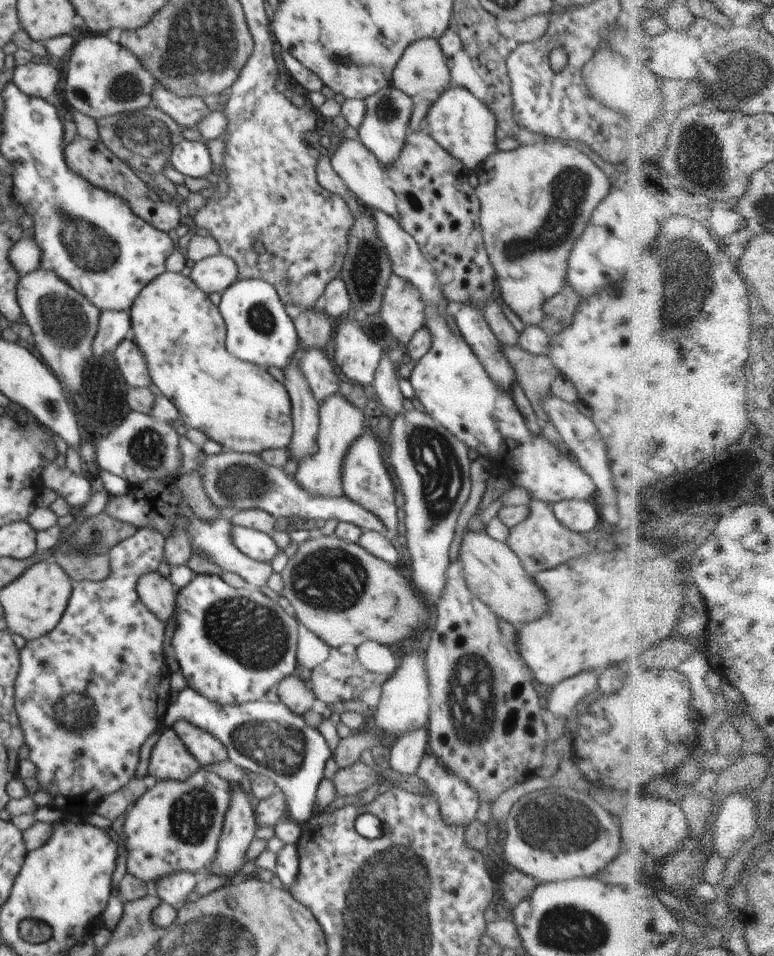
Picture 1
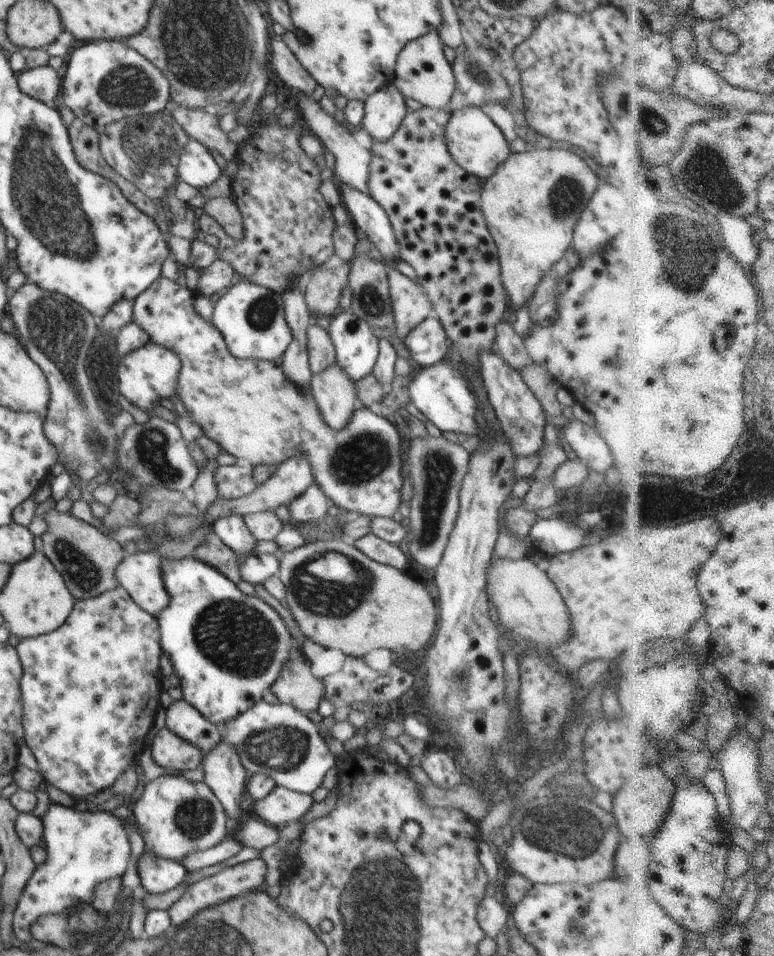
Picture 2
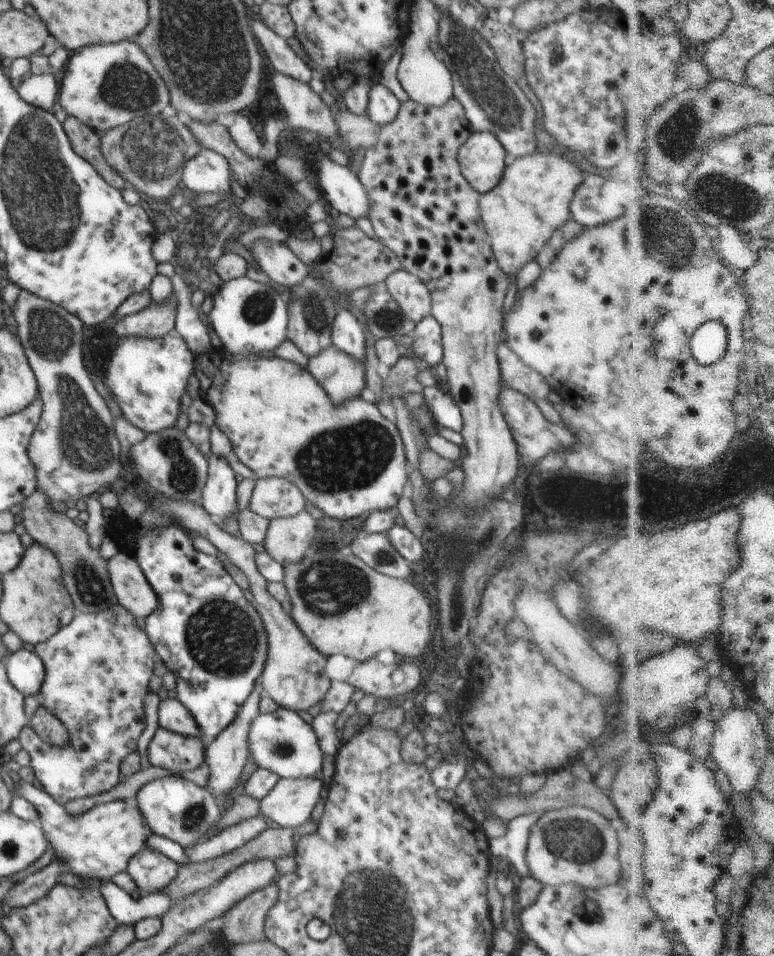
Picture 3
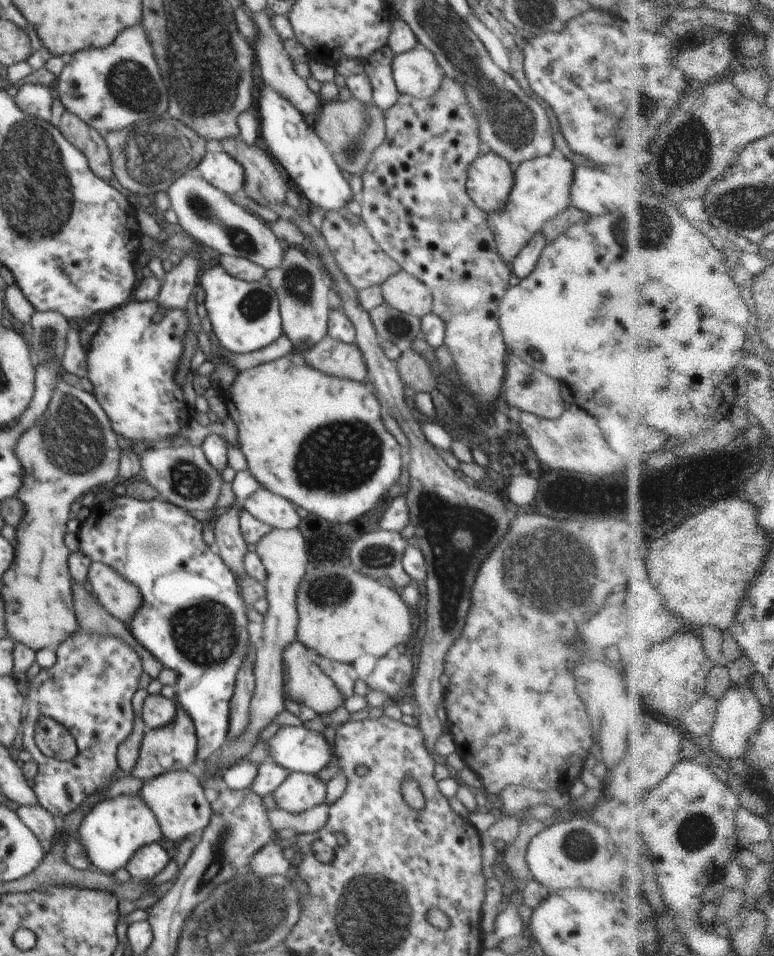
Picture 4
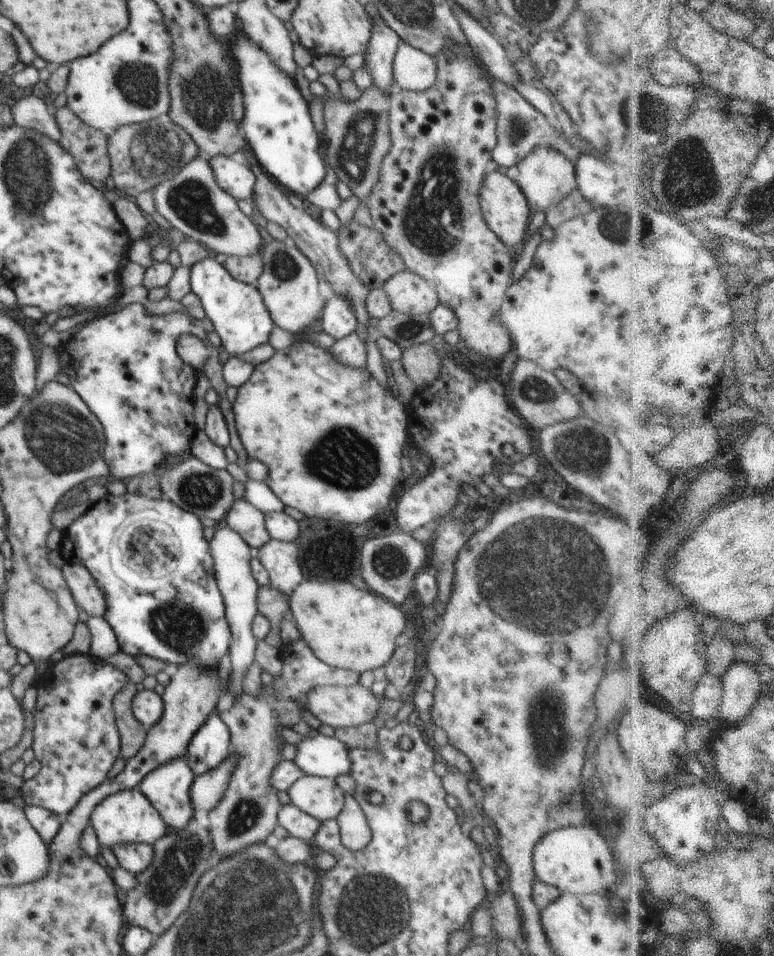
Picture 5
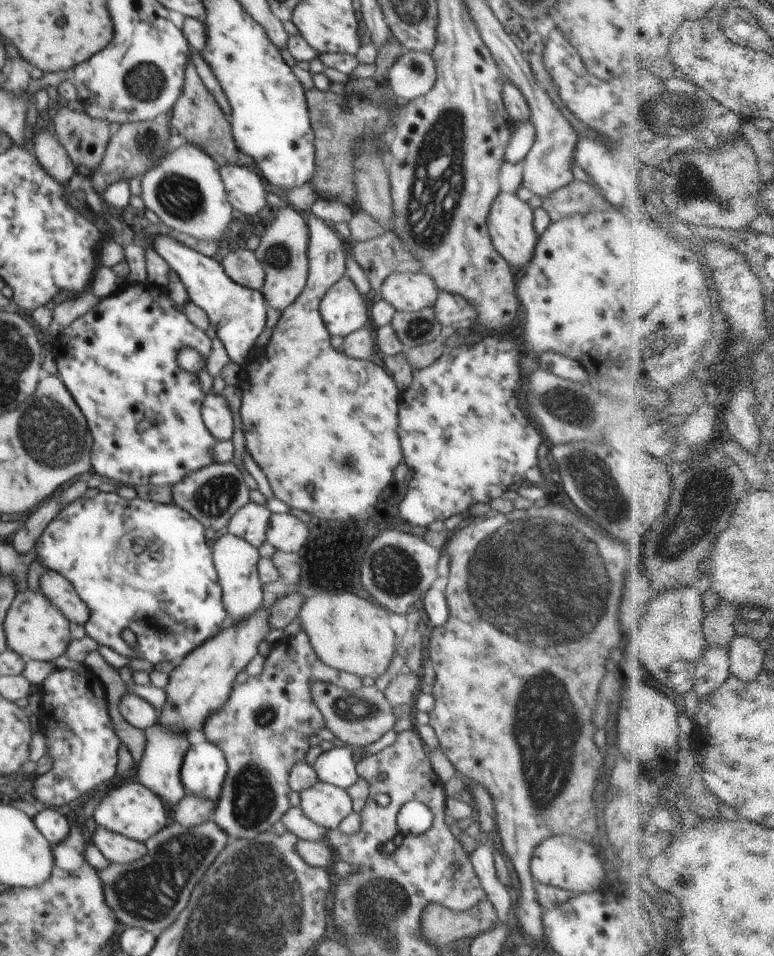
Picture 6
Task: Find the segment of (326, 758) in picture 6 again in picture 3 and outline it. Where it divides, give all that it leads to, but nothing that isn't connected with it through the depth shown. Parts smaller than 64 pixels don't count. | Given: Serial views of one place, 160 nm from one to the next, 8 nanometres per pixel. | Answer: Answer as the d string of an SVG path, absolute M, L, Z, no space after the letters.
M280 707L277 712L261 713L250 722L248 752L260 768L282 778L314 778L322 770L323 753L312 726L294 712Z

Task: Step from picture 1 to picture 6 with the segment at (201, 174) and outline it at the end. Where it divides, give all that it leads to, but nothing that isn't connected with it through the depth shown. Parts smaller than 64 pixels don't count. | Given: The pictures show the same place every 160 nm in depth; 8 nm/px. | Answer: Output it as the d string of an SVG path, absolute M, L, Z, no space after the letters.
M226 165L219 171L228 202L246 217L254 218L268 204L264 184L253 168Z

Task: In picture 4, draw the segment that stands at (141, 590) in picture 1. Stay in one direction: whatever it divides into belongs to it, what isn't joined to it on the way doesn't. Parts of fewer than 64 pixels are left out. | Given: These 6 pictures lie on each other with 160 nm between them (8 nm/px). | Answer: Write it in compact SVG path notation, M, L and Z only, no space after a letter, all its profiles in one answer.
M92 562L88 568L87 580L97 601L124 624L129 623L143 604L139 588L124 580L108 565Z

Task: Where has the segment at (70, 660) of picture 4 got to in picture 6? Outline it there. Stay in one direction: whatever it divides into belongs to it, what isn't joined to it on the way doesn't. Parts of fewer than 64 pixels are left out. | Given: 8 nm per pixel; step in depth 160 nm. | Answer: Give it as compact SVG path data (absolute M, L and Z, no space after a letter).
M56 668L42 682L39 724L45 736L53 768L33 784L34 804L39 808L61 807L88 794L116 774L121 740L113 727L107 694L100 679L88 668L83 674Z

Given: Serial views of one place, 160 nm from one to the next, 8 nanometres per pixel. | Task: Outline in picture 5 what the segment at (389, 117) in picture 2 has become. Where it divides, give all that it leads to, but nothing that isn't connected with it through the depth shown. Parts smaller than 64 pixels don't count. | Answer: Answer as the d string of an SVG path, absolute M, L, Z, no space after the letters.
M382 17L373 18L371 21L371 37L364 53L365 66L372 75L373 83L388 94L392 94L396 90L392 78L392 60L401 38Z

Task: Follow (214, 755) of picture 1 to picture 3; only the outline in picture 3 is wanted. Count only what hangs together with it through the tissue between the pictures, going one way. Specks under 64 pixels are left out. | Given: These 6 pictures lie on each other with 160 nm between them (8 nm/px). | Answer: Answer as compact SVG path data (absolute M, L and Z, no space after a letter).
M172 694L160 702L158 723L161 728L182 734L182 736L203 737L202 732L200 732L200 726L196 724L190 710L185 708L184 704L175 699Z

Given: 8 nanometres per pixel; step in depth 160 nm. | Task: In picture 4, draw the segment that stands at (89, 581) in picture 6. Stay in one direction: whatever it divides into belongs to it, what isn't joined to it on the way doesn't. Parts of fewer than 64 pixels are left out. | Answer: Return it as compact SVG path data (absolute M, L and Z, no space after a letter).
M130 495L111 497L104 504L93 505L90 514L79 526L76 532L80 540L80 550L84 556L88 556L92 562L108 565L115 569L124 580L131 582L139 588L142 595L143 604L139 611L129 620L127 627L131 635L146 649L152 656L155 656L164 667L173 670L177 675L177 682L173 686L175 698L181 707L190 715L195 726L195 733L198 739L196 758L208 761L208 756L216 752L220 746L224 746L229 733L229 702L232 698L236 673L243 663L243 658L247 655L249 645L249 620L246 618L246 608L239 590L239 584L235 576L225 566L223 560L217 555L213 546L208 545L202 537L202 522L194 519L186 509L180 508L175 504L169 503L162 497L156 499L137 499Z

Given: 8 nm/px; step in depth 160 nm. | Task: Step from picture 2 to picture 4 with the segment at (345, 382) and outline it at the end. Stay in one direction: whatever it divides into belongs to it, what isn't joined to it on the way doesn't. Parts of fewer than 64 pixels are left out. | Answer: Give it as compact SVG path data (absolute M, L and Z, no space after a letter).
M326 335L322 340L319 340L314 346L309 348L305 354L301 352L299 354L302 354L305 361L312 368L326 375L355 381L366 381L367 364L365 363L362 351L355 342L345 343L341 340L334 340L331 336Z

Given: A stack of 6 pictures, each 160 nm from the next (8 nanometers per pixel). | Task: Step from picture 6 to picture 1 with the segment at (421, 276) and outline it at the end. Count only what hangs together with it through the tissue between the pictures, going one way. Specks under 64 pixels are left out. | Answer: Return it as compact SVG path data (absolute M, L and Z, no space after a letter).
M392 273L388 279L377 319L405 346L425 324L425 302L418 287Z

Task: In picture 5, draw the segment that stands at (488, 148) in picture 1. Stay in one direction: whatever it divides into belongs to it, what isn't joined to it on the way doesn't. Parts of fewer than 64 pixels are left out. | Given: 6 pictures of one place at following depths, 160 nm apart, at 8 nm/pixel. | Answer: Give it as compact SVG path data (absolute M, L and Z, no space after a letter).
M498 170L491 171L484 179L479 197L481 212L488 228L496 233L496 236L510 248L510 251L525 242L529 232L529 218L532 212L530 206L528 206L527 198L523 196L523 192L516 182Z

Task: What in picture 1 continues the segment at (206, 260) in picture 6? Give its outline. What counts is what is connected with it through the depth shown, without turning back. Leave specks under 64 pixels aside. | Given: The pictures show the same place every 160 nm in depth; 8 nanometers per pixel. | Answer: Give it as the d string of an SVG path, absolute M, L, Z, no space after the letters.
M237 280L224 291L217 309L226 325L225 347L232 356L265 369L276 366L280 370L299 356L301 350L294 315L280 300L273 285L265 280Z

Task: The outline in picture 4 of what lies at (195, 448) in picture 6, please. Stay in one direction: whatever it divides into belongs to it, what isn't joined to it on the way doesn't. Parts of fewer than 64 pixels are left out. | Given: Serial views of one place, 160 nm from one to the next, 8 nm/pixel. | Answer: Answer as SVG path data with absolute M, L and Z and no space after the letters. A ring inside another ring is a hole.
M131 298L126 304L107 312L100 318L100 328L86 349L85 382L94 393L98 404L110 419L116 434L136 444L148 442L152 448L160 447L167 436L178 435L180 428L192 420L191 409L184 400L183 385L176 383L178 364L184 352L184 336L188 334L189 321L186 310L167 309L158 301L137 301ZM161 313L157 322L153 317ZM156 444L156 445L154 445Z

